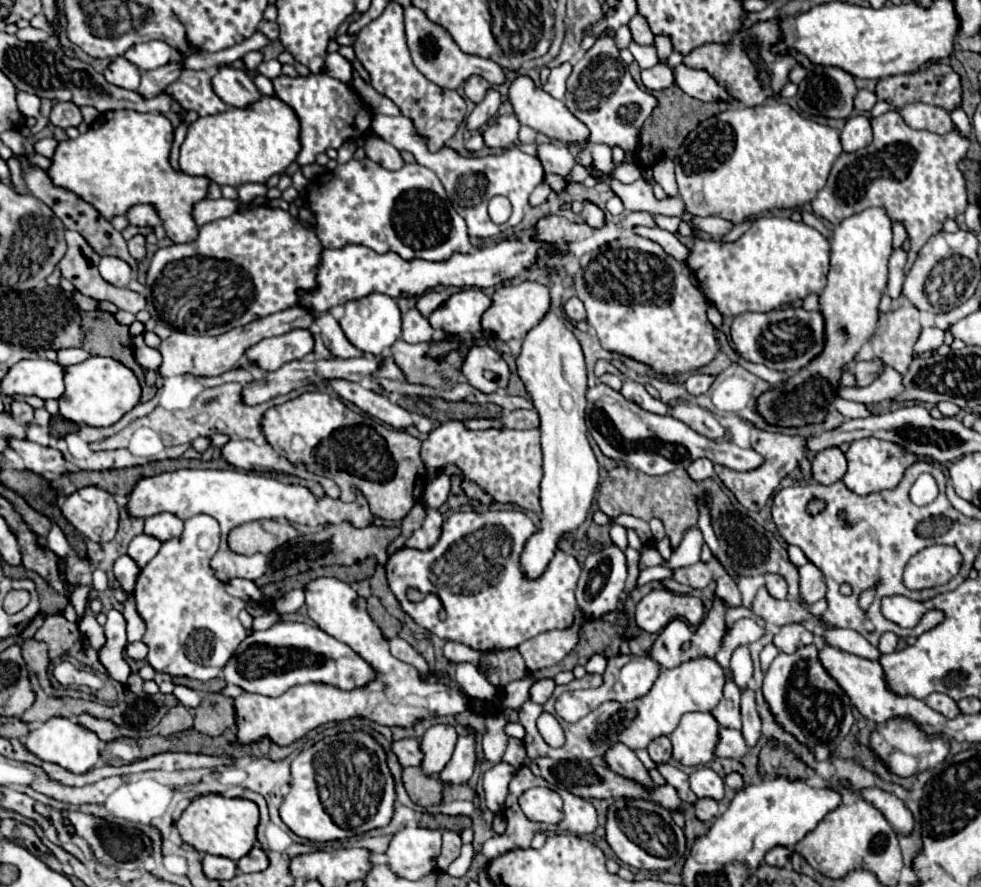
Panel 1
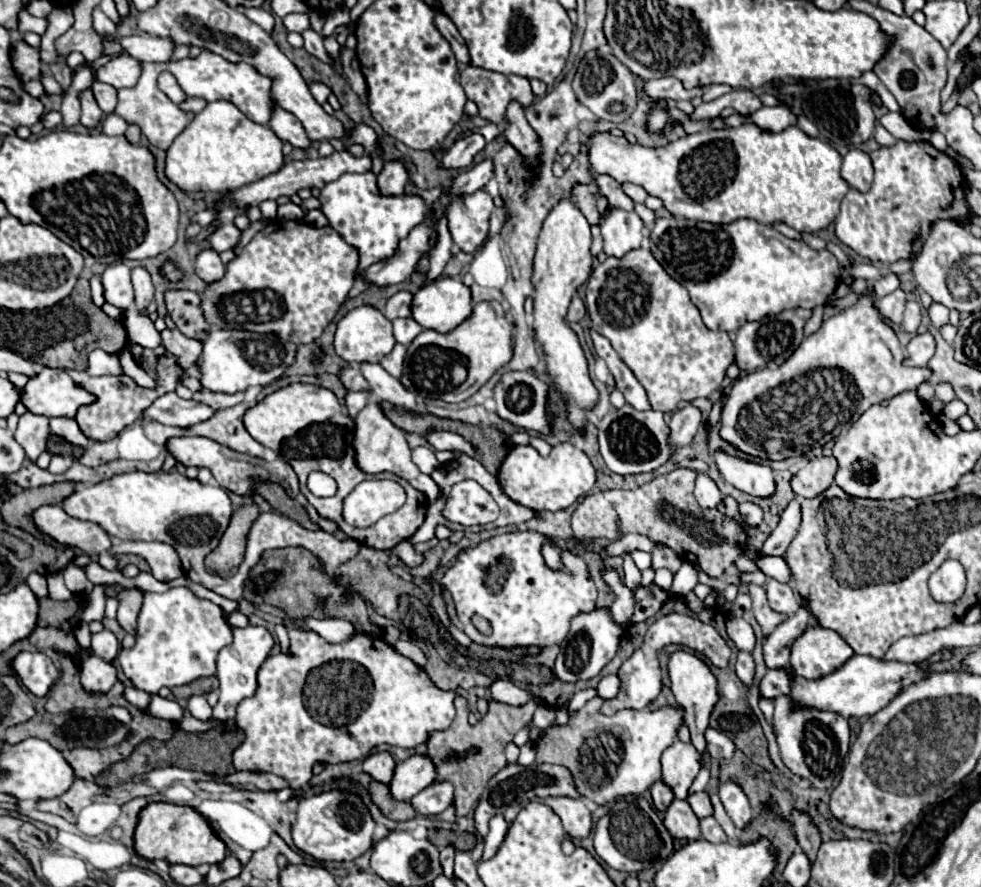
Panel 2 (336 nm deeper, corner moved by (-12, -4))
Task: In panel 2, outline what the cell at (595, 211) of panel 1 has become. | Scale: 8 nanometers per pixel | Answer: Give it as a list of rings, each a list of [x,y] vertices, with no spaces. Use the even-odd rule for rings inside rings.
[[[613,210],[601,224],[601,234],[605,240],[605,254],[623,258],[629,250],[641,246],[643,222],[635,212]]]

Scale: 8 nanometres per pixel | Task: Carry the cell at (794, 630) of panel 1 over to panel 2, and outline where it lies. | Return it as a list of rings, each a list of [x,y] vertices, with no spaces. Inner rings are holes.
[[[767,670],[763,680],[759,682],[759,694],[761,698],[775,700],[777,696],[787,696],[787,686],[791,686],[791,670]]]

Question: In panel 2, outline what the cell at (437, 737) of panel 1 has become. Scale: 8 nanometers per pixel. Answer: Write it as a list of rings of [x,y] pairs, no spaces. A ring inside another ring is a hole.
[[[415,754],[405,762],[397,764],[393,780],[389,782],[389,794],[395,800],[409,802],[415,794],[419,794],[419,790],[427,788],[433,780],[435,780],[435,766],[431,758],[427,758],[425,754]]]

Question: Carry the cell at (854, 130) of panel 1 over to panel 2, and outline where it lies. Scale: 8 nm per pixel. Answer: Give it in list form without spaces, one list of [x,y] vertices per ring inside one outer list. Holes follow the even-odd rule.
[[[861,150],[847,152],[847,156],[843,158],[841,176],[851,188],[855,188],[859,192],[867,192],[873,182],[873,166],[871,166],[869,154],[865,154]]]

